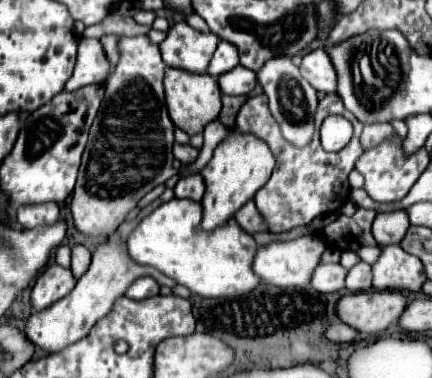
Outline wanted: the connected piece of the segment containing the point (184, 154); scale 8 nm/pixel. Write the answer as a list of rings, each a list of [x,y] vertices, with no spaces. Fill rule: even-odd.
[[[175,142],[173,154],[175,154],[177,160],[181,160],[181,164],[189,164],[189,162],[195,162],[197,160],[199,150],[193,148],[191,144],[179,144],[179,142]]]

